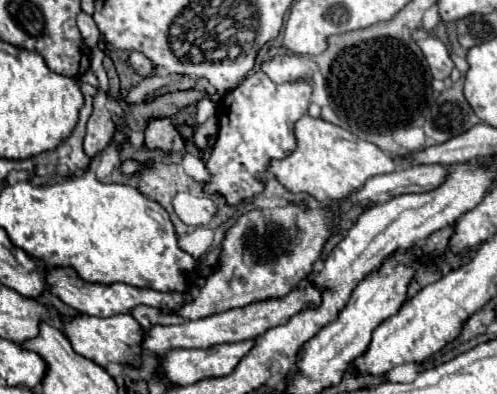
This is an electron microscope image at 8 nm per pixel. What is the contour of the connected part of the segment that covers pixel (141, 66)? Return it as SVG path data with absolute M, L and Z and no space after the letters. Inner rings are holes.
M131 52L131 56L129 56L129 64L131 64L139 74L143 74L143 76L151 76L151 74L155 74L151 60L149 60L147 56L143 56L141 52Z

